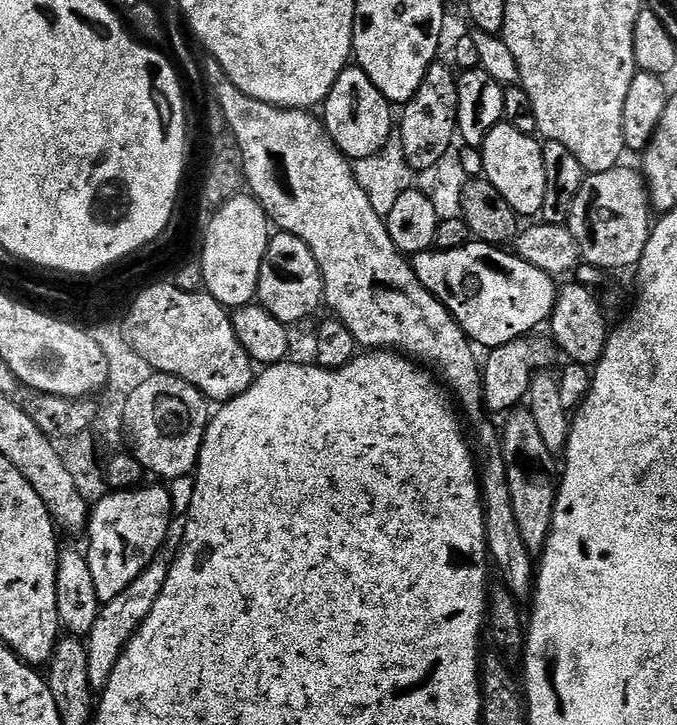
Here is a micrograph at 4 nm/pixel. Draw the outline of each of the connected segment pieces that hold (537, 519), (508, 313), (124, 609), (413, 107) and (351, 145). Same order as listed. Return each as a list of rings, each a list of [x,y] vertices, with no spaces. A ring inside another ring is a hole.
[[[512,410],[507,413],[504,428],[502,424],[502,435],[500,438],[500,449],[504,455],[504,461],[506,462],[506,478],[508,479],[508,485],[510,486],[510,506],[514,508],[514,522],[518,524],[518,534],[522,536],[522,542],[526,544],[528,550],[532,554],[539,553],[544,547],[544,542],[548,538],[548,525],[552,523],[552,505],[556,503],[556,489],[557,485],[554,483],[554,476],[552,480],[552,472],[548,469],[548,460],[550,460],[550,454],[545,450],[544,443],[542,442],[542,436],[538,434],[538,426],[534,423],[534,418],[526,410]]]
[[[480,244],[478,251],[468,251],[467,247],[463,247],[418,252],[411,257],[410,263],[418,282],[422,282],[424,289],[438,302],[442,302],[442,306],[446,306],[473,345],[480,347],[481,344],[484,350],[505,346],[506,343],[535,333],[539,324],[547,325],[551,321],[558,284],[550,274],[538,270],[538,266],[530,266],[530,262],[495,244]]]
[[[157,558],[110,602],[102,605],[98,618],[92,629],[88,631],[86,645],[88,650],[89,686],[92,690],[102,690],[114,670],[120,655],[128,647],[130,638],[139,630],[140,624],[146,622],[150,610],[154,610],[154,602],[158,602],[158,594],[162,594],[162,586],[166,586],[169,561]]]
[[[434,62],[429,66],[422,78],[422,84],[418,86],[418,90],[414,94],[414,98],[410,98],[407,104],[403,105],[401,112],[404,113],[400,116],[400,122],[398,118],[398,135],[402,142],[405,161],[416,174],[421,174],[435,166],[438,158],[442,158],[448,152],[449,146],[457,135],[457,77],[451,67],[448,69],[446,65],[440,63]]]
[[[359,66],[346,67],[338,74],[332,89],[324,99],[322,111],[322,123],[328,131],[328,137],[340,147],[349,161],[374,155],[394,130],[388,101]]]

